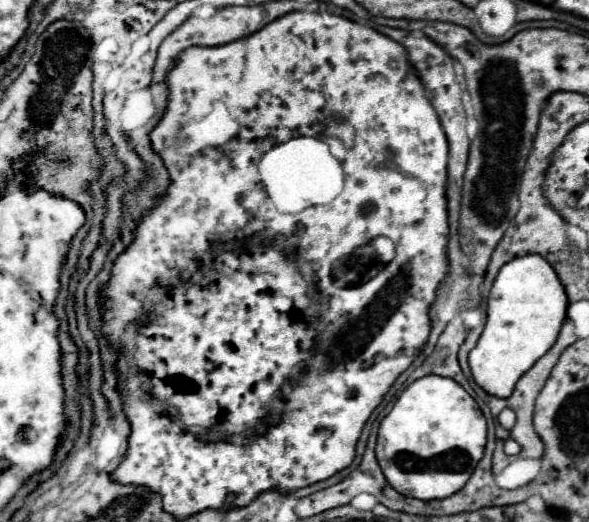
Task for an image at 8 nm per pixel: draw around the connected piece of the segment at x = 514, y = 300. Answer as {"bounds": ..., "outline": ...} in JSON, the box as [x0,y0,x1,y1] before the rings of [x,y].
{"bounds":[468,254,568,398],"outline":[[[524,254],[524,256],[518,256],[516,260],[504,264],[504,268],[500,268],[500,272],[494,280],[494,286],[490,290],[488,320],[486,320],[484,332],[482,332],[476,348],[468,356],[468,364],[472,370],[474,382],[492,396],[508,398],[514,390],[516,380],[524,372],[528,372],[534,366],[534,362],[538,358],[542,358],[554,346],[558,332],[562,328],[562,322],[566,320],[566,308],[568,308],[568,300],[566,300],[564,286],[560,284],[560,278],[556,276],[554,268],[542,256]]]}

